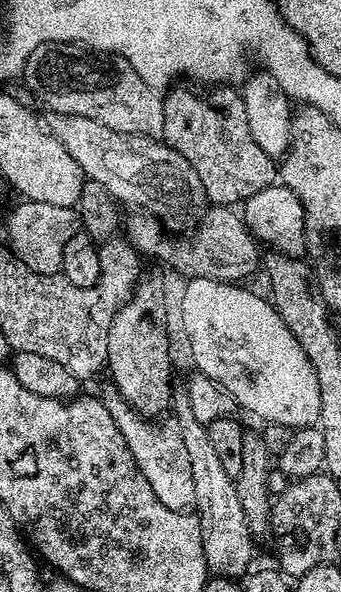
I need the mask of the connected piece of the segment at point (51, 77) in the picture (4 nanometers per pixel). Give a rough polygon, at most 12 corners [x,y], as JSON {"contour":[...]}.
{"contour":[[31,50],[23,84],[49,112],[163,137],[162,93],[122,56]]}

